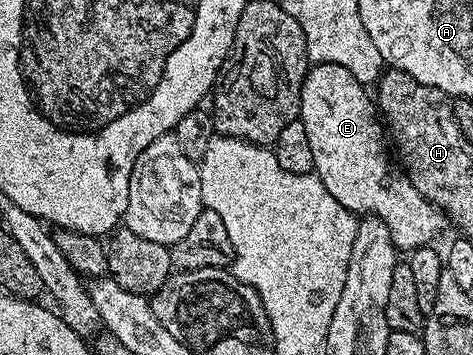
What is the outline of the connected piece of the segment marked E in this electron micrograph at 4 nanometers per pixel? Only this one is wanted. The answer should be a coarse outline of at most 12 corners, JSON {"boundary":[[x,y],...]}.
{"boundary":[[311,64],[299,120],[314,175],[396,249],[445,225],[387,185],[376,101],[345,66]]}

